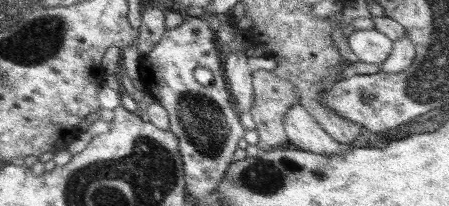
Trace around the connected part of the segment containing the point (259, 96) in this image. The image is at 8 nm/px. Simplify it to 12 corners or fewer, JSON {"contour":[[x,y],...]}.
{"contour":[[252,71],[258,149],[290,149],[284,113],[298,103],[288,81]]}

